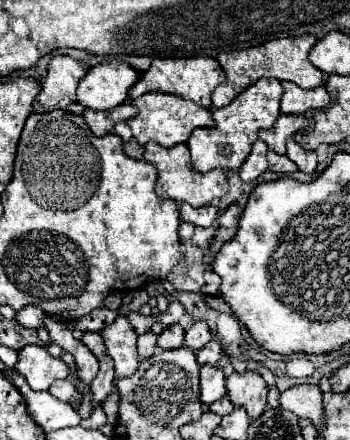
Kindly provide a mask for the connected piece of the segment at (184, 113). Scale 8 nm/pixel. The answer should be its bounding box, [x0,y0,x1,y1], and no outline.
[127,94,215,148]

